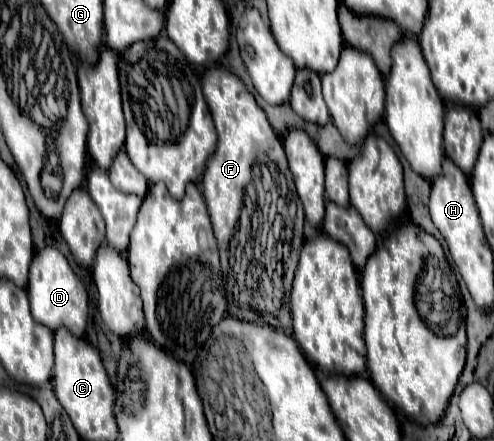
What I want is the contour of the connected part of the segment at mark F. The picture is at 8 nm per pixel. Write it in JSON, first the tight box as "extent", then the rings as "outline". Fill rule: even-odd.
{"extent":[201,65,287,263],"outline":[[[217,65],[205,71],[203,75],[203,95],[207,99],[209,111],[215,121],[217,129],[217,151],[207,161],[207,169],[201,181],[201,191],[211,215],[213,233],[219,245],[220,263],[229,263],[229,245],[241,215],[241,205],[245,197],[245,187],[251,181],[253,167],[259,163],[265,163],[267,159],[273,159],[279,167],[279,171],[285,175],[287,159],[281,141],[273,133],[265,111],[257,105],[255,97],[247,91],[243,81],[233,75],[229,69]]]}

